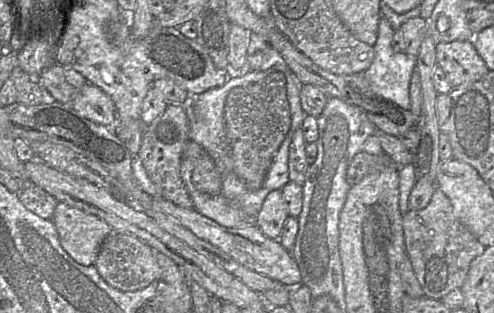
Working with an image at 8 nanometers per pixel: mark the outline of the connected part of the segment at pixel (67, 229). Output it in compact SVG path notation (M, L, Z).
M58 202L52 219L63 249L77 263L95 263L111 227L100 218Z

